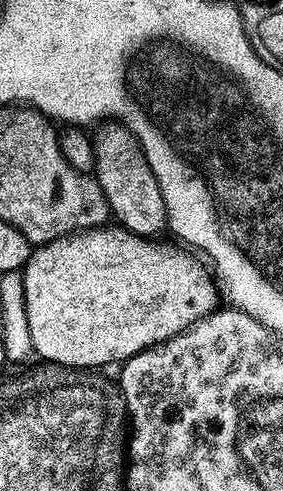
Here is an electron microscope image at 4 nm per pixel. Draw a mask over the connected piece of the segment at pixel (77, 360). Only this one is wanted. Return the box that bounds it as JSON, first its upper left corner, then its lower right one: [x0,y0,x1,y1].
[21,226,219,370]

